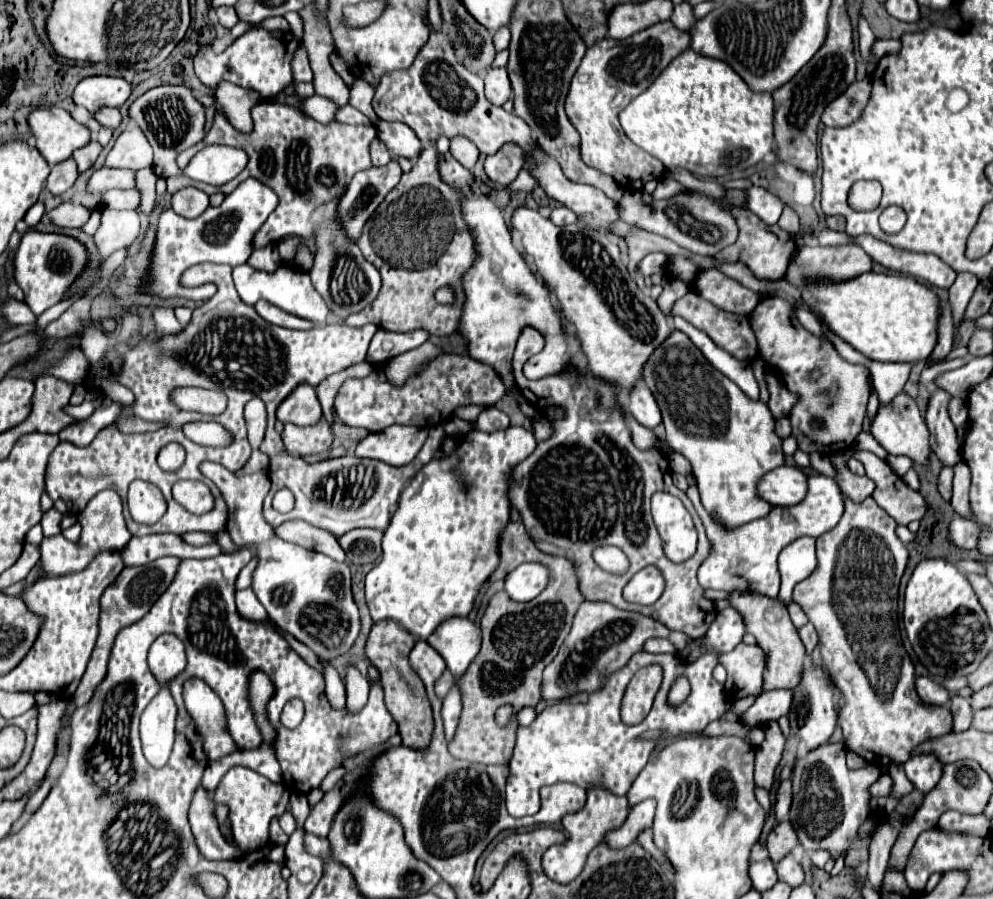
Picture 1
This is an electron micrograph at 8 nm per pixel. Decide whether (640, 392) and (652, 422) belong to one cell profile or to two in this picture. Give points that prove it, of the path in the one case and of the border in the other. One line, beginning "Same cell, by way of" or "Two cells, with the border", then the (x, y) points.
Same cell, by way of (648, 405)

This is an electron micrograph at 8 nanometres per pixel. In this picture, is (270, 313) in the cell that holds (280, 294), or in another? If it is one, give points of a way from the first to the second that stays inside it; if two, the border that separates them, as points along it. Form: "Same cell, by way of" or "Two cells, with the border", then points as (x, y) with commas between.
Two cells, with the border (254, 306), (260, 300), (267, 300), (283, 309), (283, 311), (288, 311), (291, 315), (311, 321)

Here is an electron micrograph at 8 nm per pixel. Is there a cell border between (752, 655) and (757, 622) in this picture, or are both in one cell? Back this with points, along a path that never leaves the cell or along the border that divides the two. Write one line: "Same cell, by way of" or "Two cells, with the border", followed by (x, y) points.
Two cells, with the border (757, 645), (761, 647), (766, 657), (766, 665), (763, 673), (764, 685), (762, 686), (760, 694)

